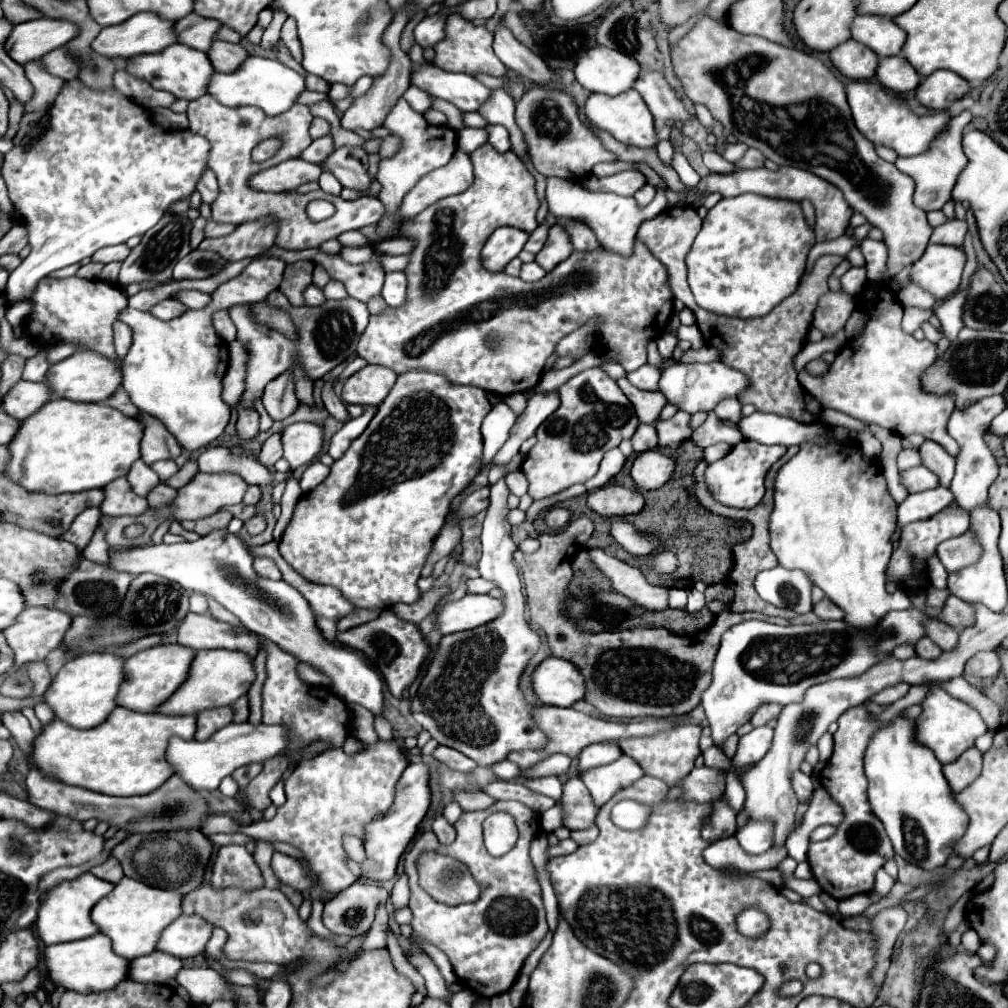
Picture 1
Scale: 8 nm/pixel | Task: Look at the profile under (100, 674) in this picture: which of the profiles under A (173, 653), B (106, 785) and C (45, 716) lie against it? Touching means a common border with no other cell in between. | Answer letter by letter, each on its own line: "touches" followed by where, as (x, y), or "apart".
A: touches (120, 684)
B: touches (84, 728)
C: touches (50, 707)

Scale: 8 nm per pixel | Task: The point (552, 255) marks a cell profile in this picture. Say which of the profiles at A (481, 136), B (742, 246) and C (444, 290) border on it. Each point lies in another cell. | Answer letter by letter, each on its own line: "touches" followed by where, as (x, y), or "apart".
A: apart
B: apart
C: touches (561, 261)

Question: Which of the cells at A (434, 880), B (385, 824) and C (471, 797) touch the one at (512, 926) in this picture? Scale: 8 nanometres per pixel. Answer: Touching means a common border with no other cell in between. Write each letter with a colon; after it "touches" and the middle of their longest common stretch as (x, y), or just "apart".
A: touches (458, 861)
B: touches (407, 847)
C: touches (479, 809)

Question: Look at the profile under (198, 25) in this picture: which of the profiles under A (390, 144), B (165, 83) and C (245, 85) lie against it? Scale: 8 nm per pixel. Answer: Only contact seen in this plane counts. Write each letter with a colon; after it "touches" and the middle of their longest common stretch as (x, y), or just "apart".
A: apart
B: touches (190, 47)
C: apart

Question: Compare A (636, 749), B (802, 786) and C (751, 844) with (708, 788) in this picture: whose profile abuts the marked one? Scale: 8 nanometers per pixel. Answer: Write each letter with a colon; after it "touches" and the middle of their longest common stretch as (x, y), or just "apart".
A: touches (686, 776)
B: apart
C: apart

